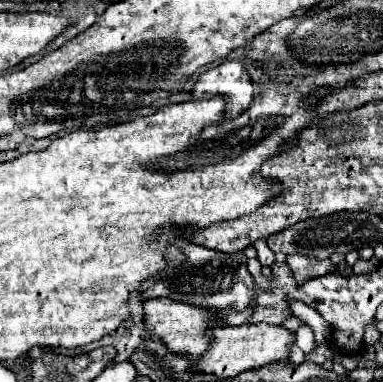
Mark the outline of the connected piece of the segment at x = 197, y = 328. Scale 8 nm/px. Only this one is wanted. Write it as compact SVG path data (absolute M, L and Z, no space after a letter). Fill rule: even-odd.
M148 299L144 301L144 329L148 331L148 339L160 341L166 345L166 349L178 357L194 359L206 345L210 345L210 339L206 337L206 329L212 329L214 313L202 311L192 305L182 305L176 301L162 301L162 299Z

